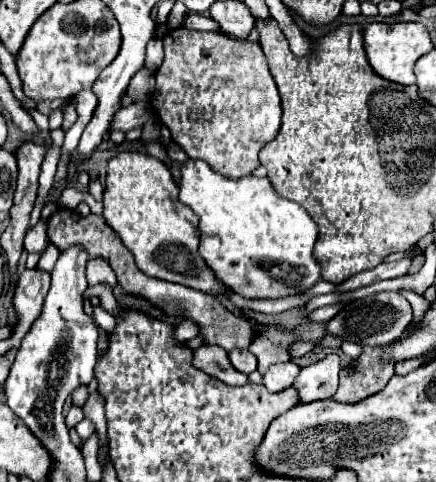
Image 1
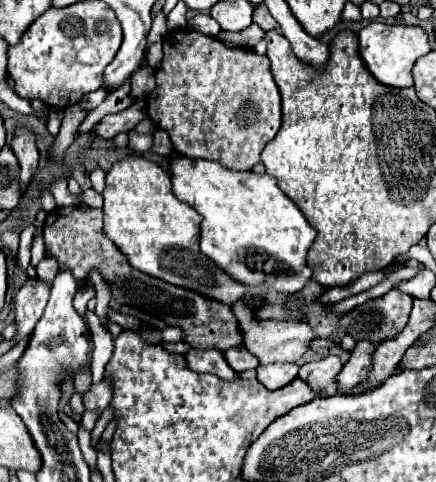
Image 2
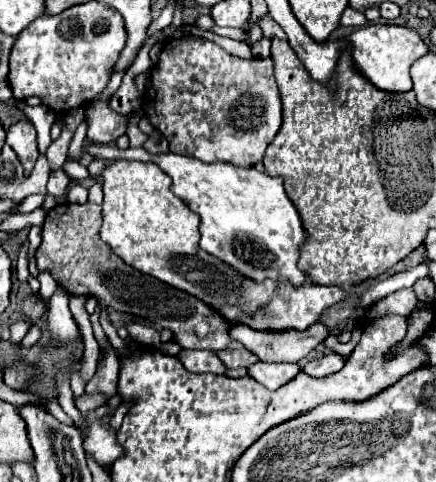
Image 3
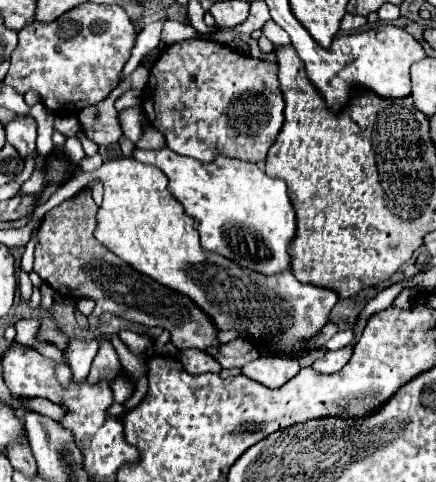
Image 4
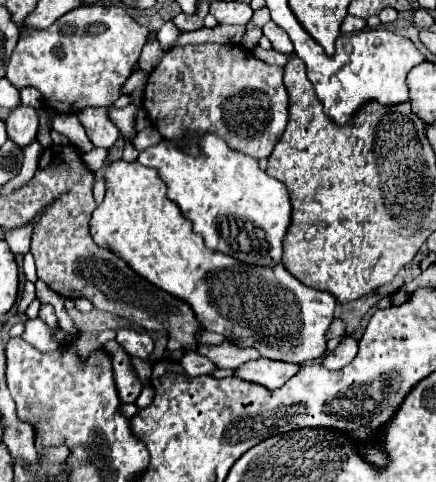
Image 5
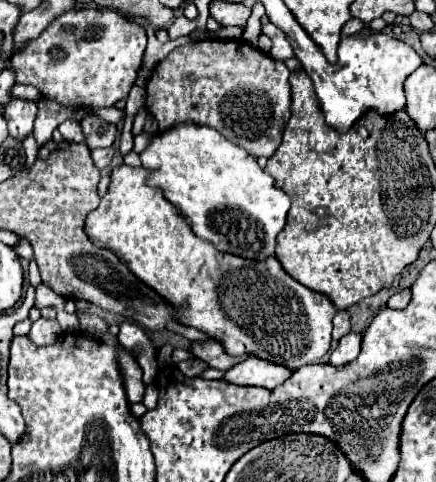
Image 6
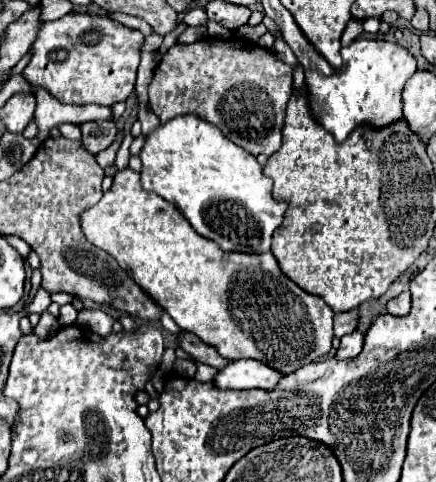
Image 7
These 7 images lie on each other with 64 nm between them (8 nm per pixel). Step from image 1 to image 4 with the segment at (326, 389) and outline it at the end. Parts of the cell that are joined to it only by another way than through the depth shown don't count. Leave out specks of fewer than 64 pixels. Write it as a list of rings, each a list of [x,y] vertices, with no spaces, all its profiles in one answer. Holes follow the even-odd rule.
[[[352,344],[336,350],[336,352],[326,352],[320,360],[316,360],[310,368],[316,370],[316,372],[322,372],[322,374],[332,374],[332,372],[338,372],[342,370],[342,366],[348,362],[348,358],[352,356]]]

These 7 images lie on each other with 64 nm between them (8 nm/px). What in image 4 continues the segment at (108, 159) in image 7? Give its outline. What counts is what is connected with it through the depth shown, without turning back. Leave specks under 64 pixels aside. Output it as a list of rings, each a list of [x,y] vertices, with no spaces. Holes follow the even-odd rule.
[[[96,154],[96,156],[92,156],[92,158],[80,160],[80,168],[82,168],[84,172],[94,172],[94,170],[98,170],[98,168],[102,166],[102,162],[104,162],[102,154]]]

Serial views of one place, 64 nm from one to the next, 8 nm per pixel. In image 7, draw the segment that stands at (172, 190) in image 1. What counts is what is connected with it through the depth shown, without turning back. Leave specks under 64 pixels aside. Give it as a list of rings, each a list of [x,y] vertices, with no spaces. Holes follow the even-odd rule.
[[[124,168],[114,174],[114,184],[102,200],[86,210],[80,216],[84,236],[96,246],[106,250],[116,262],[132,276],[136,282],[148,292],[156,304],[160,304],[172,320],[200,336],[206,344],[216,346],[216,350],[228,360],[254,358],[260,360],[284,374],[298,370],[304,364],[316,362],[326,356],[332,348],[332,308],[314,294],[308,294],[298,284],[294,284],[278,266],[272,254],[266,254],[266,270],[264,256],[248,256],[220,250],[214,242],[202,238],[192,230],[188,220],[180,216],[174,204],[162,200],[154,192],[146,192],[140,184],[140,174]]]

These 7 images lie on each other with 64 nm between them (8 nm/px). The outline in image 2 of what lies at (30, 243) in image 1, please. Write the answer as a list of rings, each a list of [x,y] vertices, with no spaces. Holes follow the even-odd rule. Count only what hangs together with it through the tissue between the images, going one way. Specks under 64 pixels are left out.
[[[42,233],[33,237],[31,245],[31,261],[30,264],[35,268],[40,260],[44,257],[46,251],[44,239]]]

